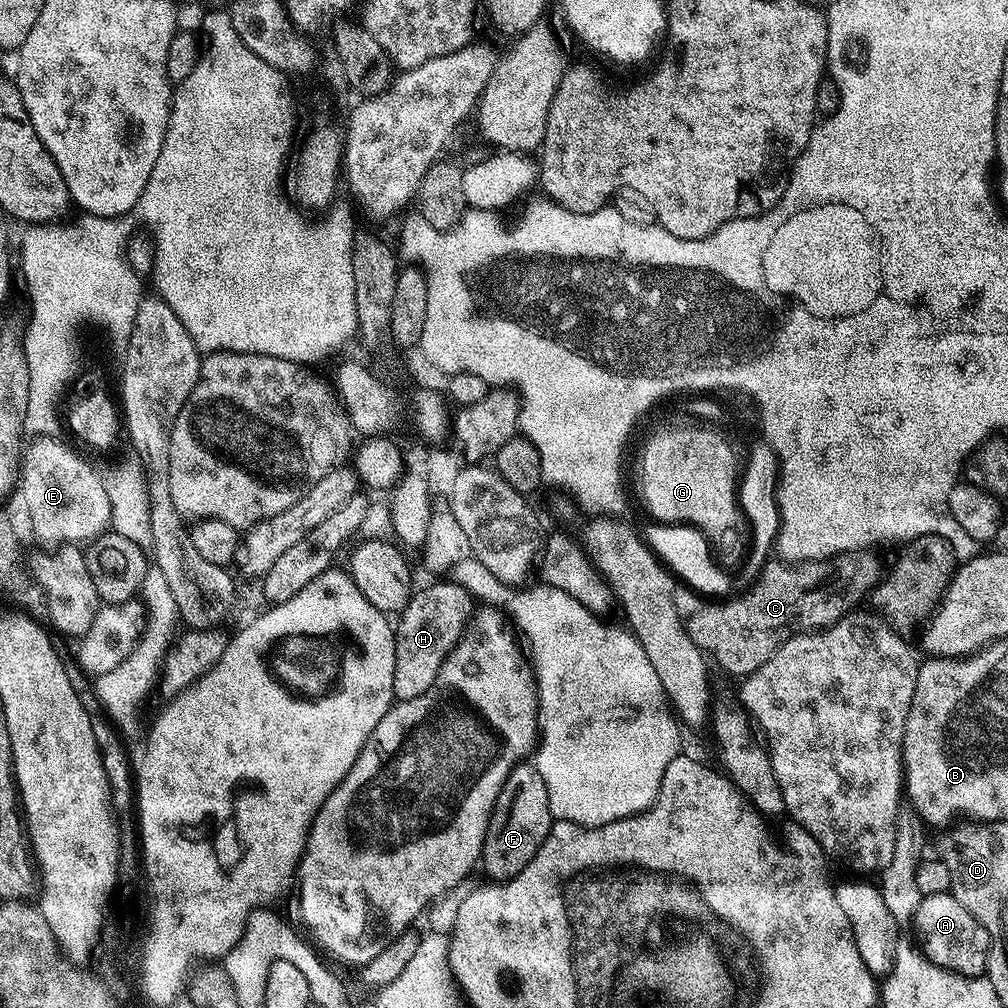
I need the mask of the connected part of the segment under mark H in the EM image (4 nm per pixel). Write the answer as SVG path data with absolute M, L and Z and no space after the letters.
M459 582L432 584L429 588L413 591L408 605L395 621L396 657L394 658L394 686L392 695L397 701L418 698L436 680L448 655L457 648L460 639L456 632L465 635L460 624L469 627L474 616L474 598Z

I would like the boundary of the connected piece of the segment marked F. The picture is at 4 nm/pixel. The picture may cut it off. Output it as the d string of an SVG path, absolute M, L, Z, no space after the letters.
M535 763L515 764L498 794L486 830L482 853L482 868L484 864L484 872L488 875L485 877L492 882L503 882L526 870L526 862L538 854L553 823L546 782L542 782L542 774L538 774Z

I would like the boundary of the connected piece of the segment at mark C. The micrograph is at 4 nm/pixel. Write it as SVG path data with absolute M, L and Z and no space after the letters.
M872 550L843 552L825 560L765 559L760 575L751 581L752 588L746 589L741 596L725 599L725 604L704 604L693 610L692 617L686 620L690 638L715 667L717 664L722 671L737 678L749 676L792 636L801 632L819 632L849 615L851 608L848 607L865 594L880 574L880 560L874 553Z

